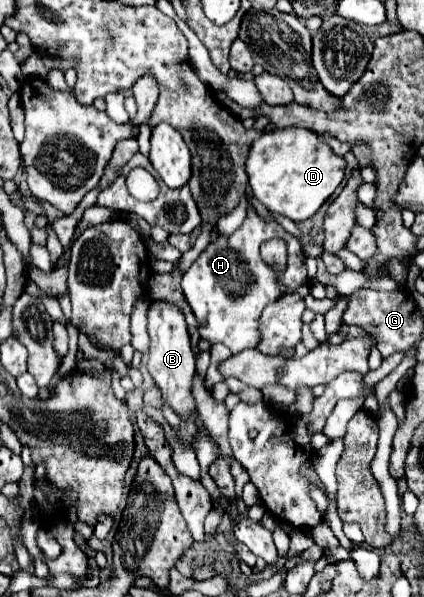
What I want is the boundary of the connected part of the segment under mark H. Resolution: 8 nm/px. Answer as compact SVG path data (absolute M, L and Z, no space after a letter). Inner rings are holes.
M249 207L243 225L229 239L219 237L215 243L209 243L207 249L197 257L197 261L183 275L181 289L199 323L199 335L209 343L223 343L233 353L239 353L259 343L257 319L267 303L281 297L285 291L295 291L301 297L309 293L305 253L297 237L287 233L279 223L263 221L257 211ZM273 237L285 239L289 247L287 269L281 273L281 277L271 273L271 269L259 257L261 243Z

